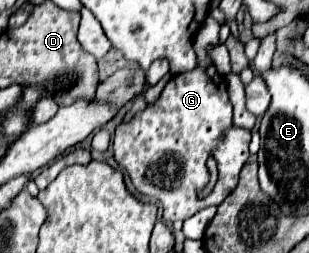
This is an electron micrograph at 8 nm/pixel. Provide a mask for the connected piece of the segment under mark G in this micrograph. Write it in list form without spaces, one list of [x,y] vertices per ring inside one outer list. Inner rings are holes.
[[[208,16],[202,28],[198,30],[196,42],[194,42],[194,50],[198,54],[198,66],[192,72],[174,74],[166,84],[166,88],[162,90],[160,98],[148,104],[142,112],[136,112],[130,122],[118,124],[112,138],[116,162],[130,174],[132,184],[140,194],[150,196],[162,204],[164,222],[186,220],[206,206],[218,206],[220,202],[224,202],[230,190],[234,190],[234,186],[238,184],[238,174],[250,158],[250,152],[248,152],[250,130],[232,126],[232,104],[226,92],[226,76],[222,76],[206,56],[206,46],[218,44],[218,30],[220,30],[220,24],[212,16]],[[210,154],[216,156],[216,162],[218,162],[218,180],[212,192],[206,198],[200,198],[198,192],[206,188],[206,184],[210,182],[210,172],[206,166],[206,160]]]

